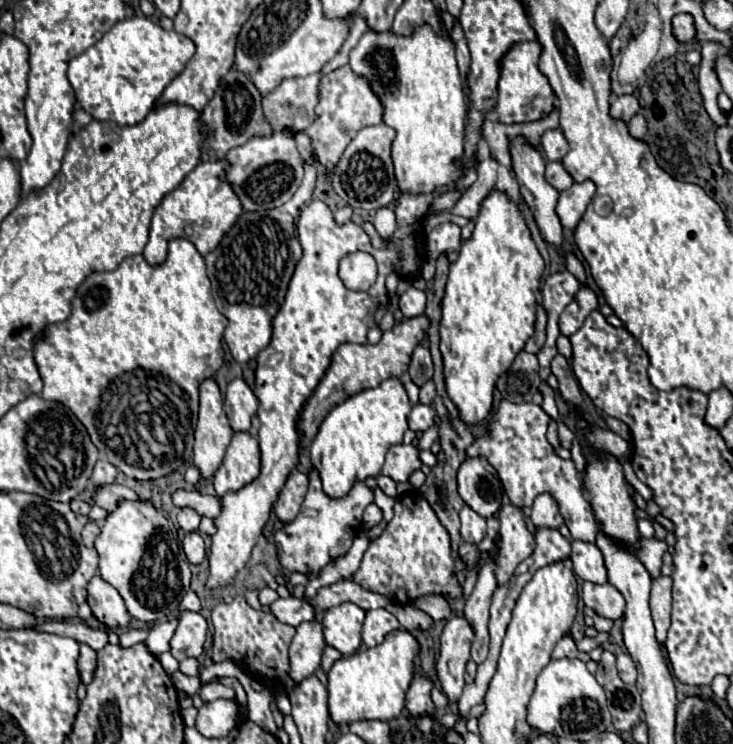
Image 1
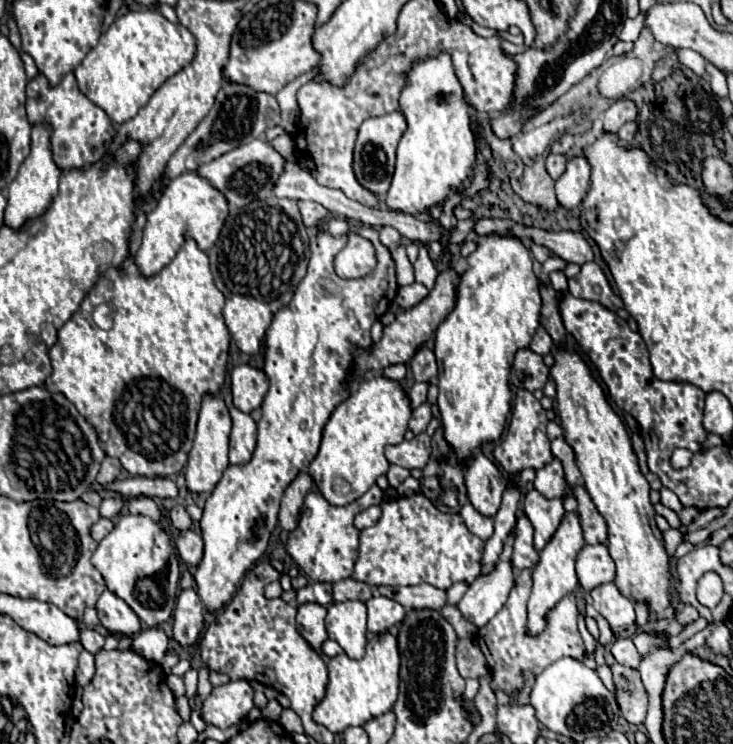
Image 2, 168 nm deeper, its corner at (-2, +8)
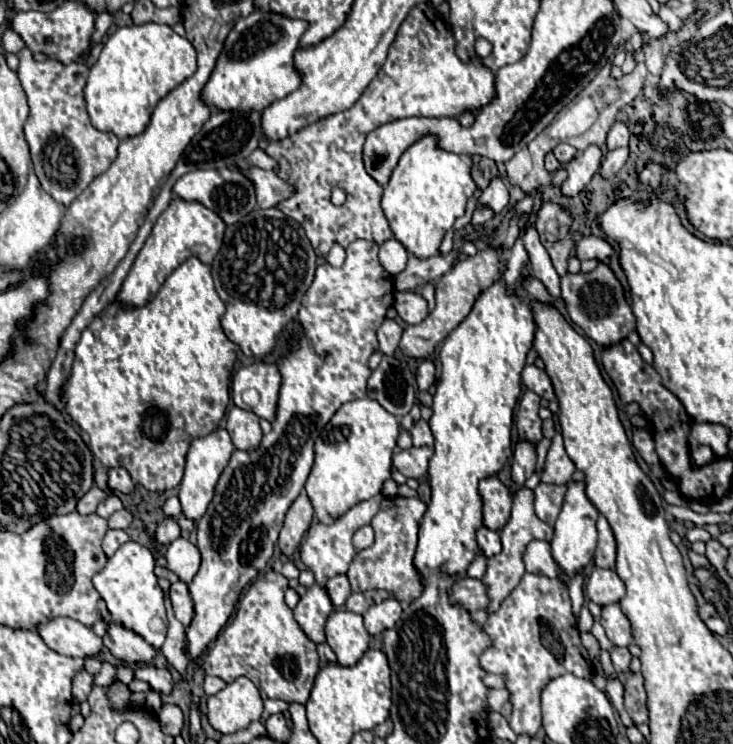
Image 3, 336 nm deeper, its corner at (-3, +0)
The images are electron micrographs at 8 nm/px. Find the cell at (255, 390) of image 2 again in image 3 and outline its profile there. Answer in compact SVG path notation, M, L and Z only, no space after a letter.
M251 364L233 376L233 402L237 408L251 410L259 418L273 420L281 374L275 364Z

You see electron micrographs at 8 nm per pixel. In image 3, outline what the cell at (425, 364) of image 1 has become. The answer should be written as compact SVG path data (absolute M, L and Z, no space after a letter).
M423 360L417 368L415 378L417 378L419 390L427 390L435 382L435 364L431 360Z

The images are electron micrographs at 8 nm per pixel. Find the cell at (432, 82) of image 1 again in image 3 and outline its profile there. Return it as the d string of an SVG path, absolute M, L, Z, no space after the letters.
M435 134L421 136L403 152L389 184L385 186L381 206L395 238L407 248L409 254L421 260L439 256L437 248L445 232L453 226L455 218L463 216L467 200L477 188L471 178L471 168L471 156L453 154L439 148L439 138Z

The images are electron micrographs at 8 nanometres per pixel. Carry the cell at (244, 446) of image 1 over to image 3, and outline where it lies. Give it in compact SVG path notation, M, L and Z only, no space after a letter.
M233 408L227 414L227 432L233 440L233 446L237 450L253 450L259 446L261 442L261 426L259 426L259 418L253 412L241 410L241 408Z

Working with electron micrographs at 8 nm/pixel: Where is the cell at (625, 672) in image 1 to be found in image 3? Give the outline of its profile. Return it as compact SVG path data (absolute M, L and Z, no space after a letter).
M613 648L611 650L611 660L617 672L629 672L631 666L631 652L627 648Z

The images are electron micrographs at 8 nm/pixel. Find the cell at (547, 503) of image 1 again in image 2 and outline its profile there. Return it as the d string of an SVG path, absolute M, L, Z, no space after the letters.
M554 458L550 464L546 464L546 468L540 468L540 470L536 472L534 488L536 488L538 492L542 492L546 498L564 496L566 480L564 480L562 462L560 462L558 458Z

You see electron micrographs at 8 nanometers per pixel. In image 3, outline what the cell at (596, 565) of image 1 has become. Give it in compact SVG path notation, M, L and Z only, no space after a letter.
M595 566L585 580L587 598L599 606L619 602L623 598L623 592L625 592L623 580L617 576L615 570L609 568Z

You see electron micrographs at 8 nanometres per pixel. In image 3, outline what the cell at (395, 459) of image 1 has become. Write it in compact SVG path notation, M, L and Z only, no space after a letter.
M429 446L421 448L409 448L399 450L393 456L393 466L407 478L421 478L429 470L429 458L433 456L433 450Z

